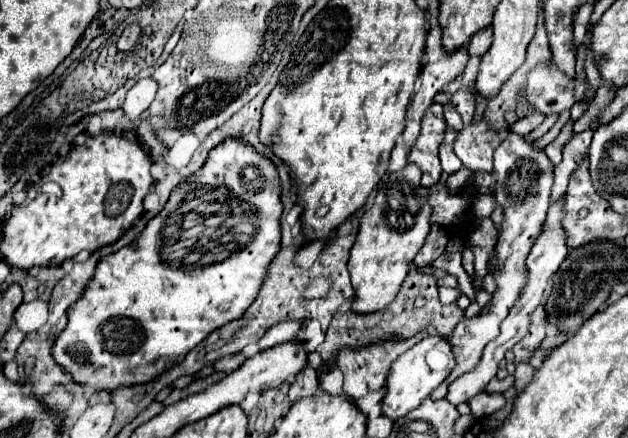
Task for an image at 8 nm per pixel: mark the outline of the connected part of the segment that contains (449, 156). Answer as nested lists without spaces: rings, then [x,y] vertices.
[[[446,128],[444,144],[440,146],[440,162],[442,162],[442,170],[448,174],[456,172],[462,166],[460,158],[454,154],[454,140],[456,140],[456,134],[450,128]]]

